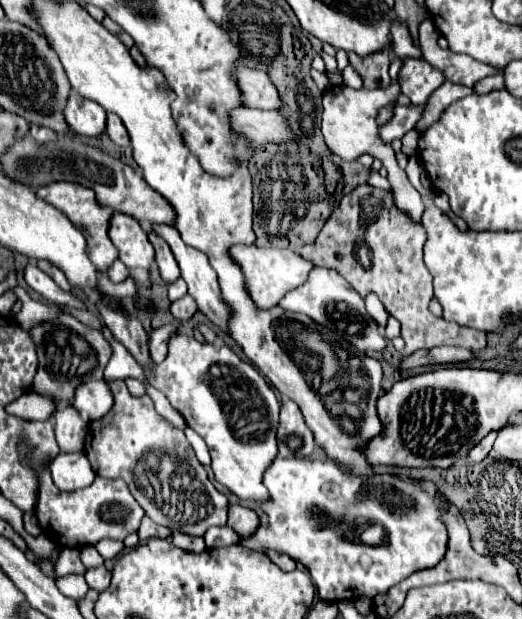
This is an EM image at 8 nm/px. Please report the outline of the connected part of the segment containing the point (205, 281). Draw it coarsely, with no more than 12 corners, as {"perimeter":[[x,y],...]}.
{"perimeter":[[173,226],[153,230],[171,246],[189,294],[209,322],[227,332],[227,304],[203,252]]}

